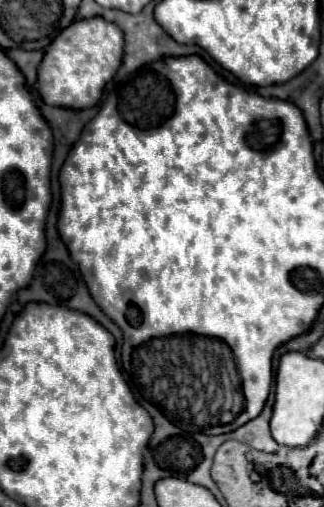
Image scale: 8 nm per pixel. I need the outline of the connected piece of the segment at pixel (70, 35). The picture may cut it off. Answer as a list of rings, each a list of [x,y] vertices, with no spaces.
[[[102,17],[74,21],[48,45],[38,67],[38,91],[42,91],[40,95],[44,103],[70,109],[84,109],[86,105],[92,107],[100,99],[104,85],[118,71],[122,61],[122,47],[124,35],[118,25]]]

